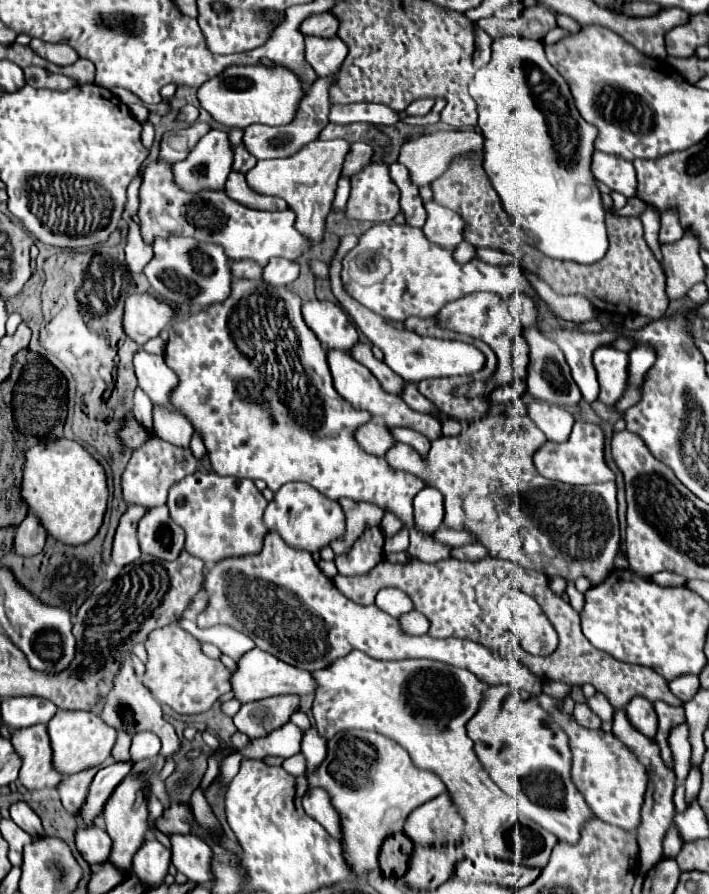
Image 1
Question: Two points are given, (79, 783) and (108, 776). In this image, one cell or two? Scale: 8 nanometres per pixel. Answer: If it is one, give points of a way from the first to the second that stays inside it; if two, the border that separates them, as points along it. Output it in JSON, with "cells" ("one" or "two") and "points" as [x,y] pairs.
{"cells":"two","points":[[79,818],[81,807],[84,805],[85,799],[87,798],[89,787],[91,786],[92,780],[95,778],[97,771],[99,771],[101,767]]}

